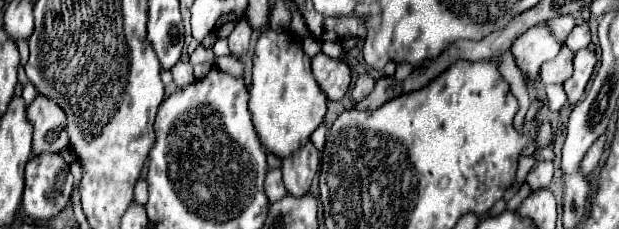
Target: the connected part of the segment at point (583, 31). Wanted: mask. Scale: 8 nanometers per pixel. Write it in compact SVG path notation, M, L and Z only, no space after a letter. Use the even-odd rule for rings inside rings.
M579 22L579 24L571 30L571 34L567 36L565 46L567 46L569 50L577 52L577 50L581 50L581 48L587 48L587 46L589 46L589 42L591 42L589 26L587 26L587 22Z

